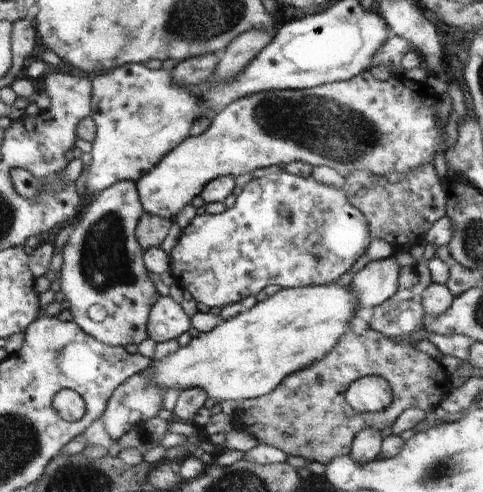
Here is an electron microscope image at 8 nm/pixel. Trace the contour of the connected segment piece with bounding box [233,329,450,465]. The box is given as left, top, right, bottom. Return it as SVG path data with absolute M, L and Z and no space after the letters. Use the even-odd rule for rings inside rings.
M372 329L367 330L363 335L348 332L348 336L344 336L339 345L333 351L328 352L324 359L316 360L316 363L310 364L307 368L289 375L275 391L262 397L238 402L237 409L233 413L235 424L240 430L248 432L258 442L258 445L278 448L288 457L304 457L310 463L315 461L325 465L332 463L332 460L343 459L344 456L351 454L355 436L359 432L366 428L384 432L388 427L392 427L404 410L416 406L425 411L428 406L432 406L434 398L436 398L436 404L440 402L438 394L446 390L446 380L449 380L450 376L446 376L446 370L440 362L422 354L416 348L419 339L421 339L420 335L415 335L396 342L394 338L383 336L382 333ZM369 375L380 376L388 382L392 392L392 402L380 412L358 413L345 400L345 393L352 382Z

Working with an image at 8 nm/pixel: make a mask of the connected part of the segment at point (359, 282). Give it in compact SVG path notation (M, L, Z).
M389 257L384 260L369 262L356 272L350 288L356 292L361 309L376 308L396 294L398 289L398 274L401 264Z

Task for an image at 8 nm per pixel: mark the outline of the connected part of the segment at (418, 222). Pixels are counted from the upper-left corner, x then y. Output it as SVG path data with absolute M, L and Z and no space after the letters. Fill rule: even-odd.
M424 164L413 172L370 173L370 170L350 172L341 187L350 202L363 213L370 226L372 240L381 239L393 247L394 254L425 243L424 234L444 217L446 194L440 186L436 170Z

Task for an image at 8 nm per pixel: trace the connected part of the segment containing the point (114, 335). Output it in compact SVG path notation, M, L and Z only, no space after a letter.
M126 180L116 182L96 196L82 211L78 223L65 231L56 245L44 244L32 250L32 272L39 277L58 250L62 252L60 287L69 304L73 321L83 332L103 344L126 347L140 345L148 338L146 322L150 306L158 303L158 292L142 262L142 246L134 238L134 228L142 216L138 186Z

